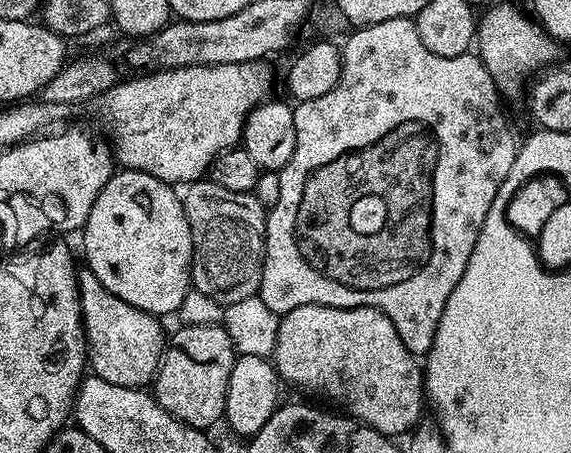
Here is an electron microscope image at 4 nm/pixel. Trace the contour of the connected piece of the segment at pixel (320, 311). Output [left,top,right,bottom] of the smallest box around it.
[273,304,425,437]

